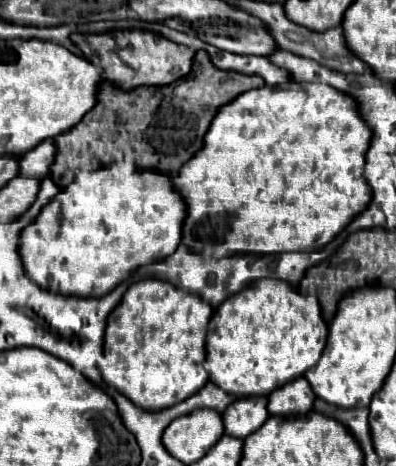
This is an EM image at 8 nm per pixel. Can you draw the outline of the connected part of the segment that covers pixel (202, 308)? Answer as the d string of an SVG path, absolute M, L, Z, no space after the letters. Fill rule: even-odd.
M144 279L132 283L126 291L122 303L110 313L106 337L104 337L104 357L100 361L100 373L108 385L124 393L134 405L142 409L166 409L186 397L194 395L208 383L208 371L204 367L206 359L206 335L208 323L212 319L212 305L200 295L174 287L162 279Z

